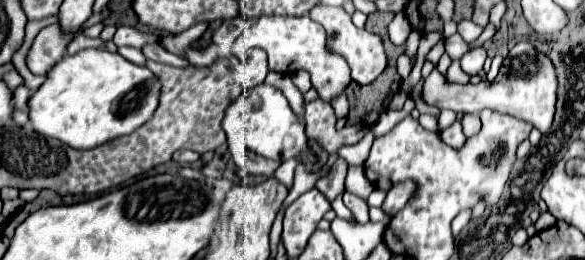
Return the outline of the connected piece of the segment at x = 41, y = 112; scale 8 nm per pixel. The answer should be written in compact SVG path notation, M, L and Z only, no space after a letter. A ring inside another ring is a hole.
M88 48L72 56L66 54L46 74L46 82L30 98L30 120L34 124L34 130L40 132L42 136L62 140L70 148L88 150L108 140L114 140L116 136L128 136L136 128L144 126L150 120L152 112L158 108L158 100L160 100L160 80L156 80L156 74L152 74L150 68L132 64L118 52L112 54L108 50Z

